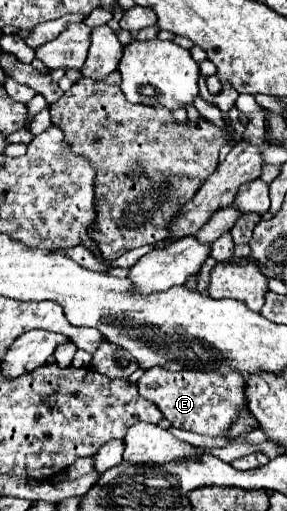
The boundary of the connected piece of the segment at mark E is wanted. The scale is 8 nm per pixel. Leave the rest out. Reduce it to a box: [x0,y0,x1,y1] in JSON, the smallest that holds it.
[138,367,248,437]

